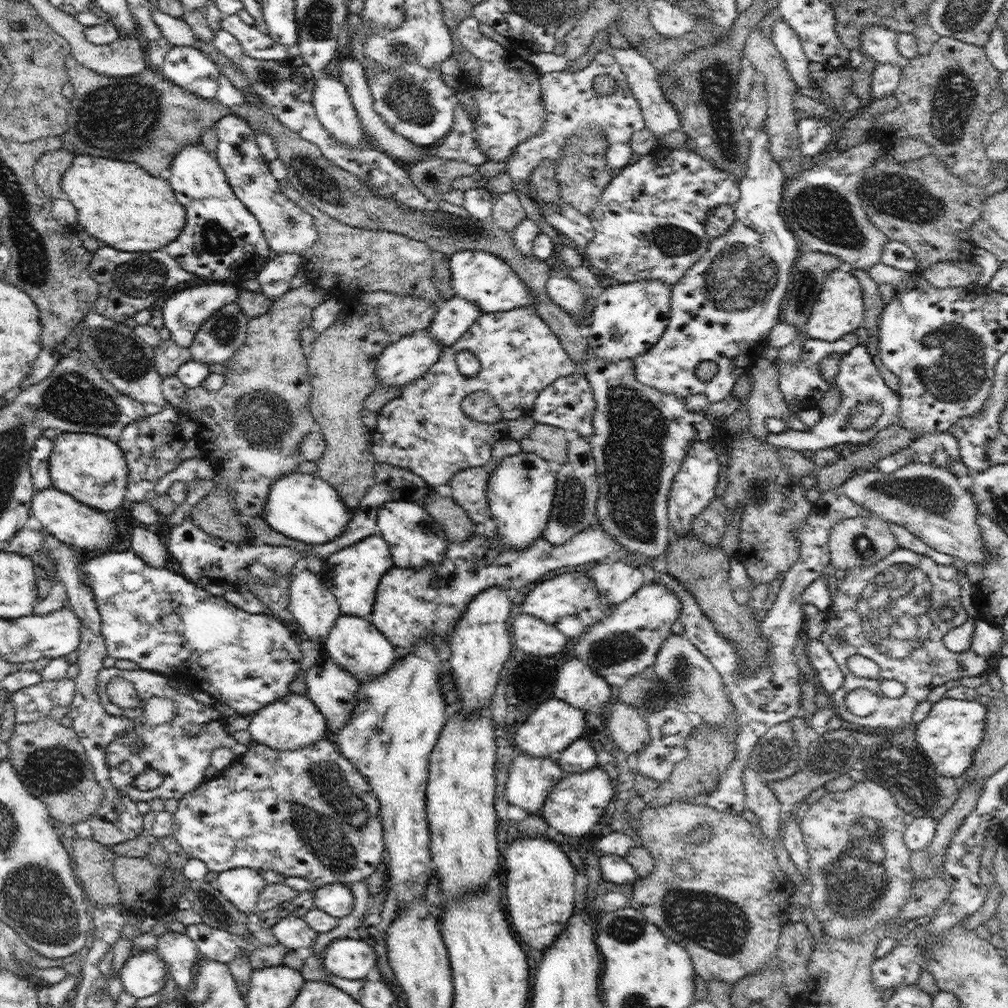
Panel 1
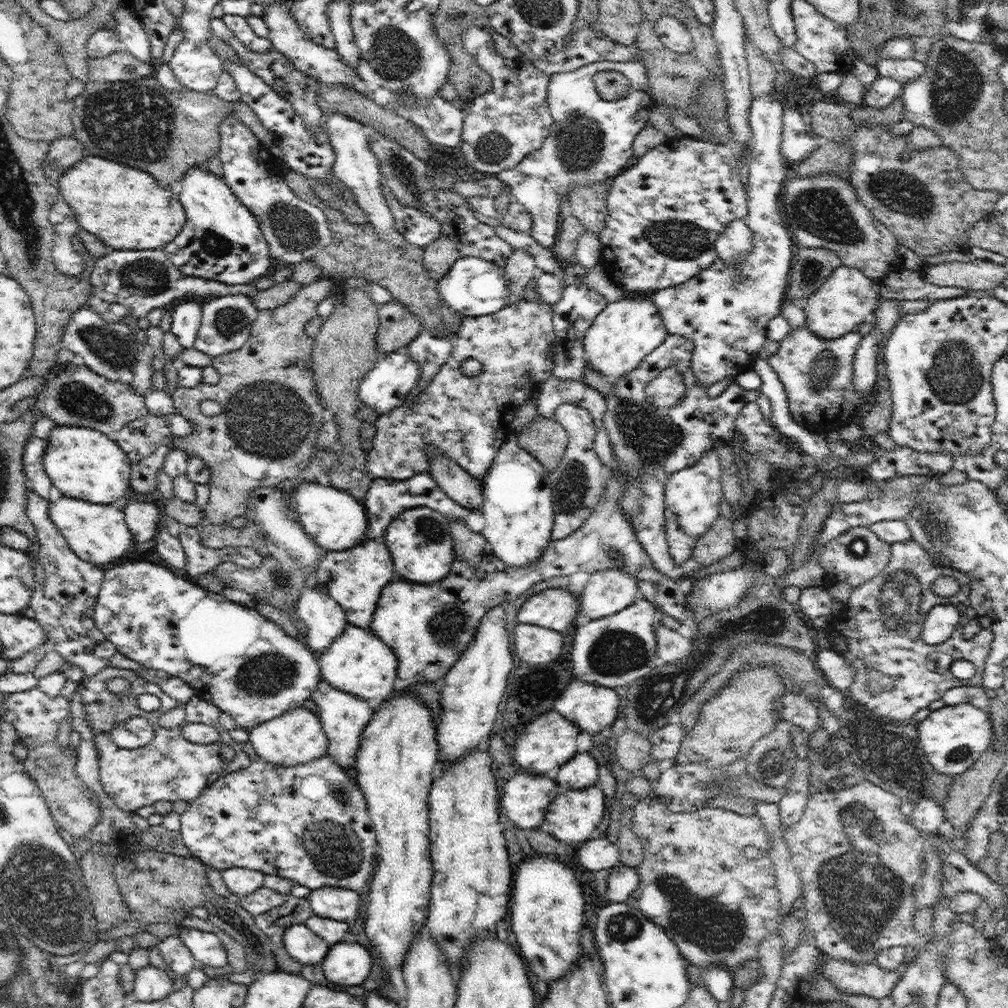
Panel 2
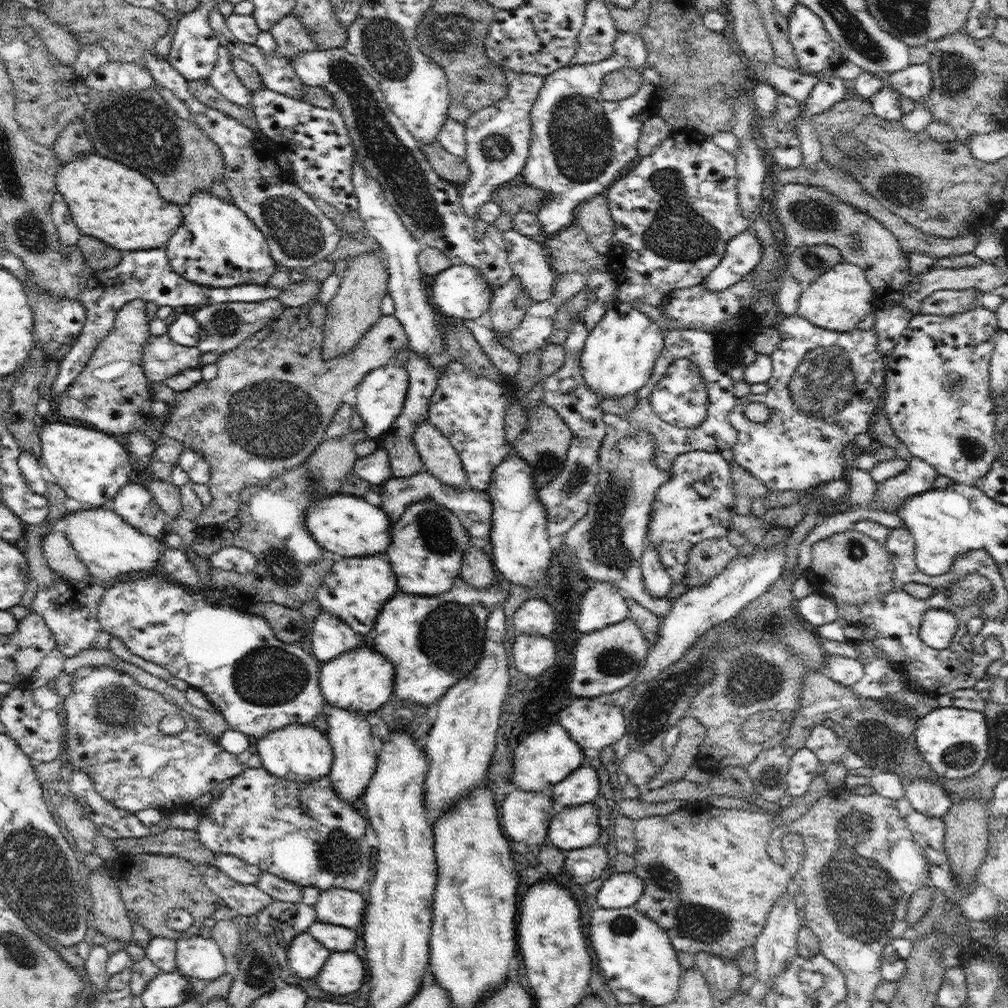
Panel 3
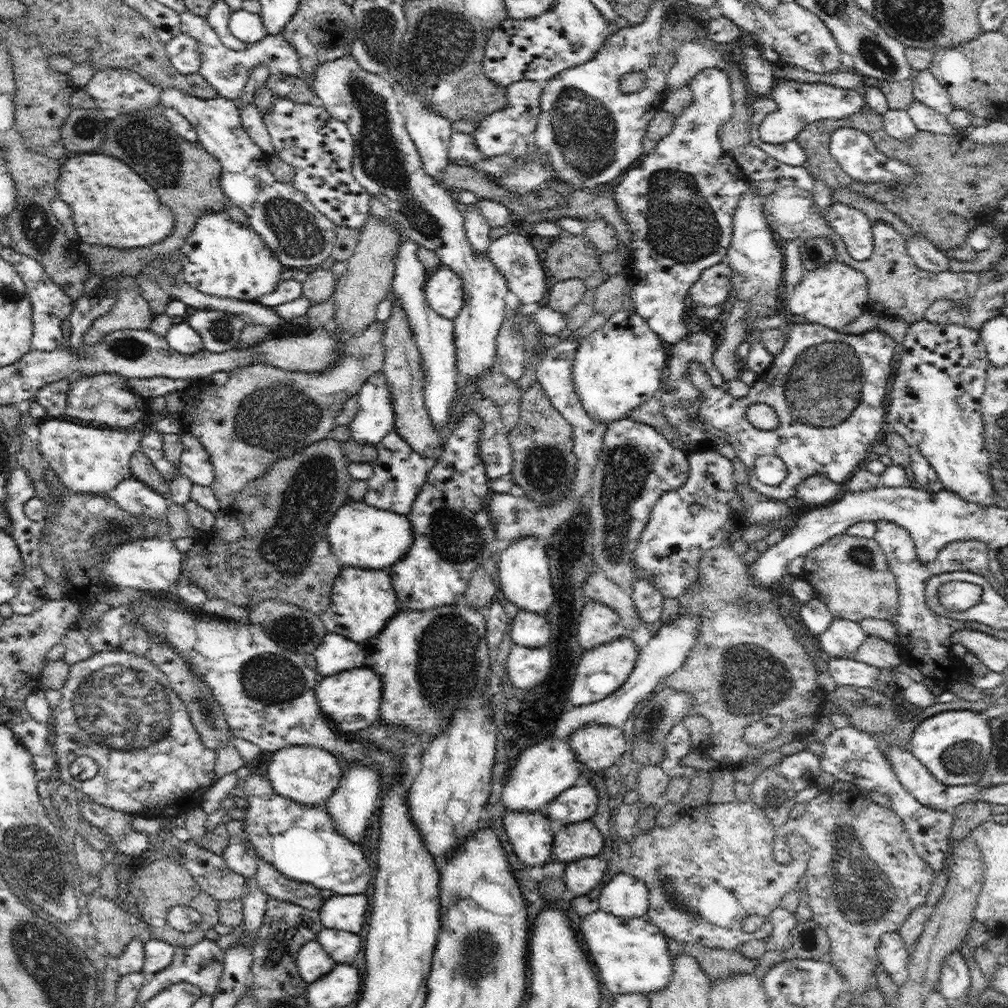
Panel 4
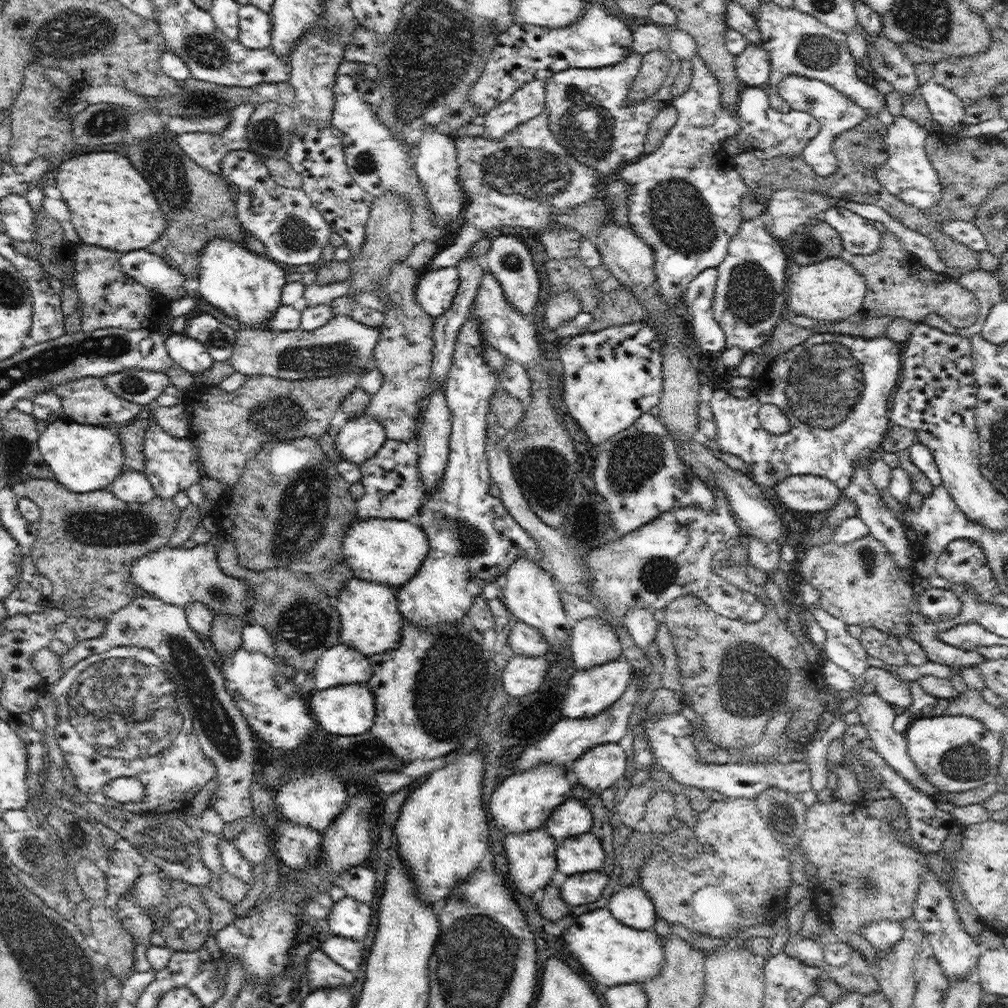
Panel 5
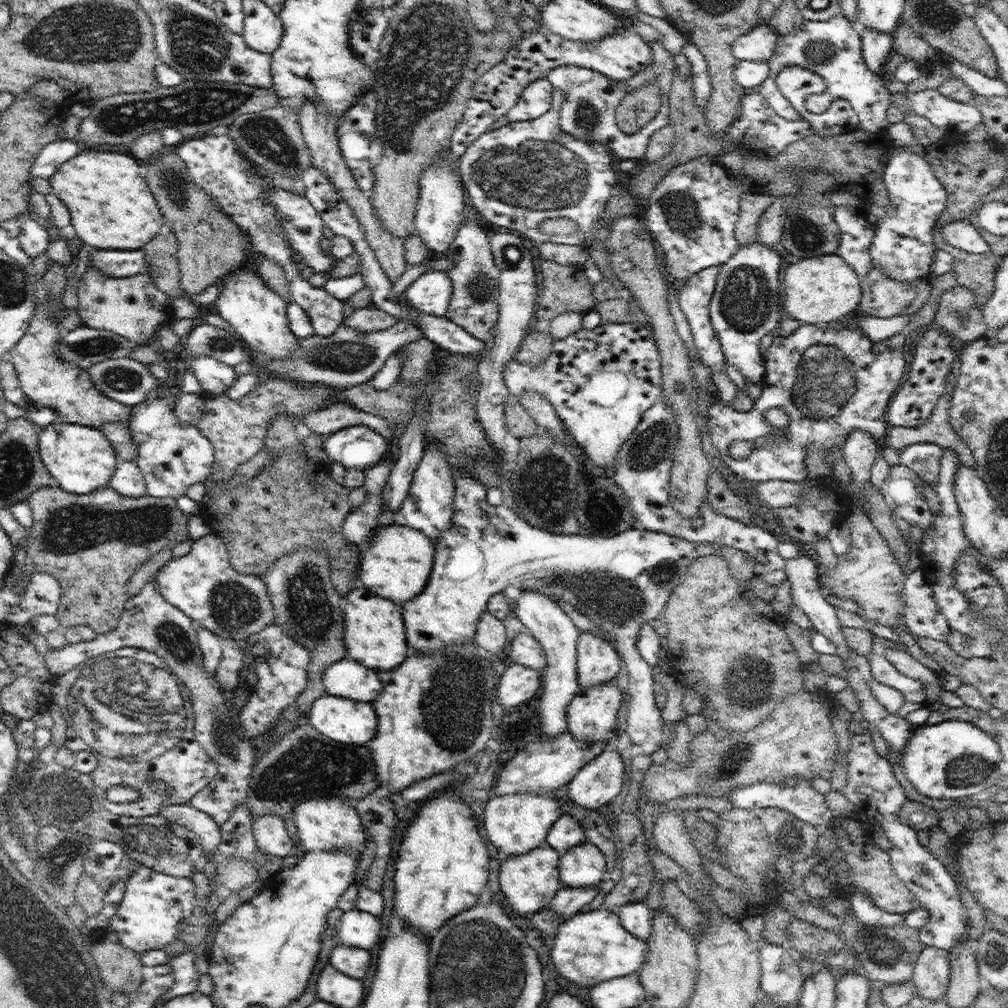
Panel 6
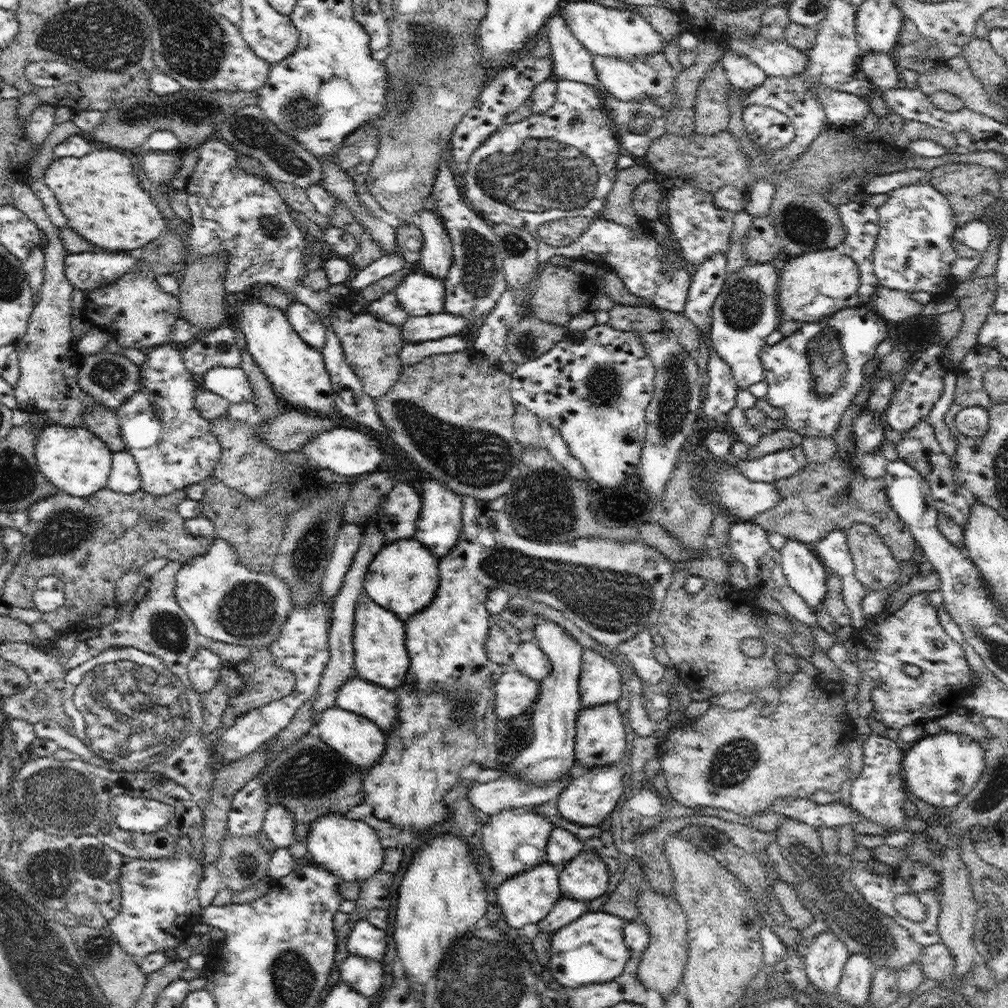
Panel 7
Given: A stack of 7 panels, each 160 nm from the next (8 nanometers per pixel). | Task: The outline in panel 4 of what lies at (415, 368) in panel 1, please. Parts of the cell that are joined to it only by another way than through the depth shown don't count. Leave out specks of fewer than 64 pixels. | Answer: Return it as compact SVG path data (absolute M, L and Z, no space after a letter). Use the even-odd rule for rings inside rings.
M382 369L366 379L356 396L358 412L347 426L351 439L359 444L378 446L395 428L392 396Z

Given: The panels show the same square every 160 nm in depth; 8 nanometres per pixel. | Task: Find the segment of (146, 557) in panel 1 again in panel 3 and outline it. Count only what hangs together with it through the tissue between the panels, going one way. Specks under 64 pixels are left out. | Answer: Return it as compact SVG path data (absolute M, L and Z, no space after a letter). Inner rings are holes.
M140 483L125 484L113 499L114 512L144 534L162 539L169 521L153 495Z

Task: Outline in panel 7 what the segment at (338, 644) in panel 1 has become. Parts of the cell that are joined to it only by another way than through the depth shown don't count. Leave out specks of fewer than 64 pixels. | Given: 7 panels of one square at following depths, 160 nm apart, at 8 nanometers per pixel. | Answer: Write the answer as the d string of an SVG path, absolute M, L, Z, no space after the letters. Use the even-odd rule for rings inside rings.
M338 706L322 712L320 718L316 719L314 724L315 734L317 734L328 746L336 750L348 763L356 765L362 777L374 763L378 763L386 750L387 736L384 731L374 725L374 722L368 721L356 712L340 709Z

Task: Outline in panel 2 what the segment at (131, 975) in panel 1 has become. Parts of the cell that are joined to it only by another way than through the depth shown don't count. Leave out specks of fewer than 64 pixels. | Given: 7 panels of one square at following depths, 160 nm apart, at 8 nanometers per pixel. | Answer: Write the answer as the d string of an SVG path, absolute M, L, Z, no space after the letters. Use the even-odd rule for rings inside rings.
M150 964L140 968L134 976L132 997L135 1000L152 1003L158 999L166 999L174 991L173 980L168 977L168 974Z

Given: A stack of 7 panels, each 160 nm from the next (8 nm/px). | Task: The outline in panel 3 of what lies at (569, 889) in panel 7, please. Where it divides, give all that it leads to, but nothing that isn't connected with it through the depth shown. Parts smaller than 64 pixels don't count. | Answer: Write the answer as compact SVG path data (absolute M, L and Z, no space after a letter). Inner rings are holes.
M593 802L556 811L548 829L548 839L563 851L596 845L599 837L599 810Z

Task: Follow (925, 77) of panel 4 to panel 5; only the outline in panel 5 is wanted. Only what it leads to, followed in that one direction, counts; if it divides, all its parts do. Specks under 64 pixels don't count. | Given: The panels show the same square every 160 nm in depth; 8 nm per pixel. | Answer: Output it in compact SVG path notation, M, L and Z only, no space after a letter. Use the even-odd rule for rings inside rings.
M929 80L919 87L919 91L941 128L963 124L966 105L944 85Z

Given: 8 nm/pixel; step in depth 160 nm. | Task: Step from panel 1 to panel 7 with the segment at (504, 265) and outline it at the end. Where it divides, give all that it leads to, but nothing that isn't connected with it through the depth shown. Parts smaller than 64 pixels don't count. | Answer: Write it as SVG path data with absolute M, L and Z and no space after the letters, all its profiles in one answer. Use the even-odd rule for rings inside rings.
M418 270L395 289L396 299L409 316L438 314L445 310L446 284Z

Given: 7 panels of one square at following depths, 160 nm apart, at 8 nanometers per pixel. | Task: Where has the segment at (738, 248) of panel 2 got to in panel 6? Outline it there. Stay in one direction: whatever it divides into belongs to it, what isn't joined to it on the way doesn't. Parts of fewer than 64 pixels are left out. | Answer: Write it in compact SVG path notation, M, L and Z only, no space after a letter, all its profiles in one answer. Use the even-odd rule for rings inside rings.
M714 265L694 276L690 276L686 282L683 282L679 288L679 304L681 310L686 315L687 321L690 324L690 330L693 336L694 346L698 351L702 361L707 368L711 370L721 370L721 372L726 372L725 357L722 351L722 346L718 340L718 335L712 326L709 317L709 304L712 299L715 287L716 278L718 277L718 272L720 271L720 265Z

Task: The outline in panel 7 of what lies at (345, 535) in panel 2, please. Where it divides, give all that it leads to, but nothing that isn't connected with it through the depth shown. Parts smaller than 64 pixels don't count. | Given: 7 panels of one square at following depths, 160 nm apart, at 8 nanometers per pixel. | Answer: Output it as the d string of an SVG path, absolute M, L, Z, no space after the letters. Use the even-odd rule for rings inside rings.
M413 537L383 546L368 565L363 587L364 593L374 602L391 610L406 623L433 601L439 582L439 559Z

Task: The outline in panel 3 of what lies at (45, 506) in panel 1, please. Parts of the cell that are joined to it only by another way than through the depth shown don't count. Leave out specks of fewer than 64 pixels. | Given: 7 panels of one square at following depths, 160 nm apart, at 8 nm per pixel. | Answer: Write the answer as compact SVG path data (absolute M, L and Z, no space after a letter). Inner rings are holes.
M100 506L67 512L56 522L56 527L68 537L89 574L103 582L130 576L140 570L144 573L160 571L160 556L165 547L162 539L136 530L112 510Z

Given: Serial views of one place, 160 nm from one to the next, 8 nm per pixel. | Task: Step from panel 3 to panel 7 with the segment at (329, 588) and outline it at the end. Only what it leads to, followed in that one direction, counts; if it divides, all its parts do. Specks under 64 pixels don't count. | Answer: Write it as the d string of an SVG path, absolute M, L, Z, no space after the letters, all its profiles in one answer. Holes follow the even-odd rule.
M364 592L357 600L353 630L354 672L386 689L398 689L409 675L410 657L405 645L405 622Z

